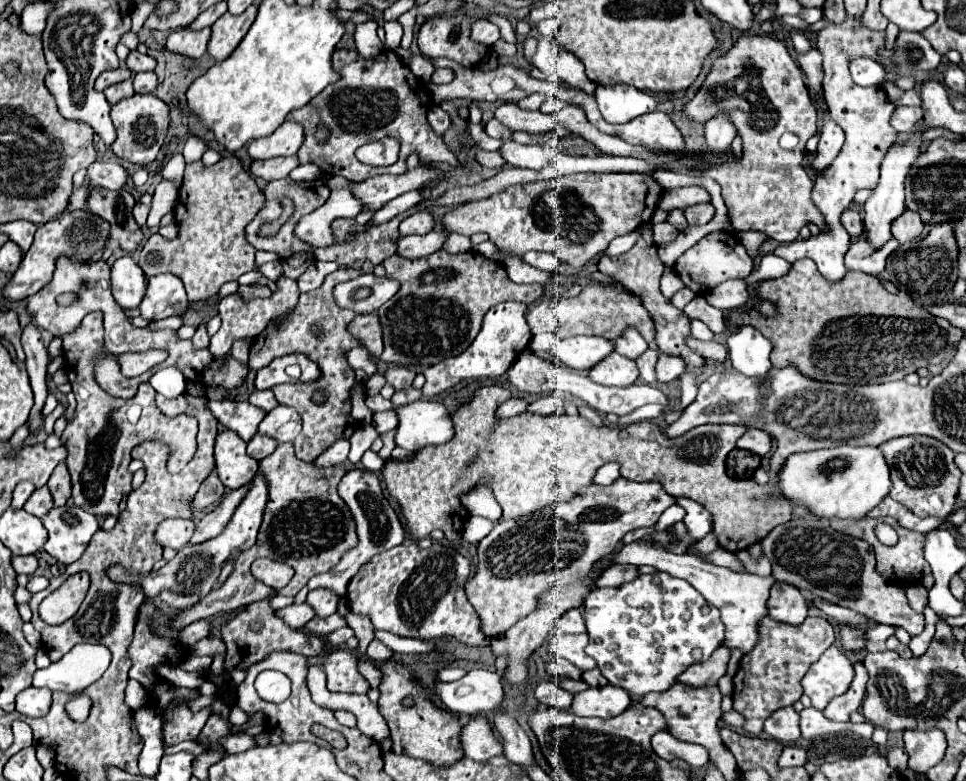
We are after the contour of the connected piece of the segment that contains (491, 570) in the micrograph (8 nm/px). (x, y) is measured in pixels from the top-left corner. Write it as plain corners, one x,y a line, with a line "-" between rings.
619,478
611,486
589,486
587,492
579,494
579,498
573,498
573,502
557,502
543,512
517,518
517,520
501,520
483,540
478,544
477,574
467,582
465,592
473,608
477,610
481,618
481,628
487,636
499,636
507,628
511,628
515,622
525,618
529,612
533,612
551,588
555,586
571,586
581,584
591,566
601,560
603,556
611,554
617,546
617,542
631,530
653,526
661,512
669,508
675,502
673,496
669,496
661,484
657,482
631,482
625,478

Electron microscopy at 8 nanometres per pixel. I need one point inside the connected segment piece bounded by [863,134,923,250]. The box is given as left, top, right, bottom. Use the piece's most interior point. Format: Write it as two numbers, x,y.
888,201

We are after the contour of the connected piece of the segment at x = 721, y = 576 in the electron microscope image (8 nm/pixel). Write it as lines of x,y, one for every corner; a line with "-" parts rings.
641,540
641,542
631,542
627,546
623,546
619,550
619,554
615,556
615,562
619,564
651,564
657,570
663,570
675,578
683,578
687,580
693,588
697,588
705,600
713,606
717,606
721,610
721,620
725,624
725,644
729,648
739,648
741,652
749,652
753,650
753,646
757,644
757,630
759,630
759,622
761,618
767,616
767,598
769,598
769,590
773,586
773,578
761,578
749,572
733,572
729,568
721,568
709,562
699,560
697,556
691,554
673,554
667,552
661,546
655,546
651,540

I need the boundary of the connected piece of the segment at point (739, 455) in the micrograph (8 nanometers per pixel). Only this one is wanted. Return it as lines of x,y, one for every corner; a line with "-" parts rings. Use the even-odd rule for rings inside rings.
735,448
727,456
727,474
733,478
751,478
751,474
759,466
759,462
761,462
761,458
757,454

